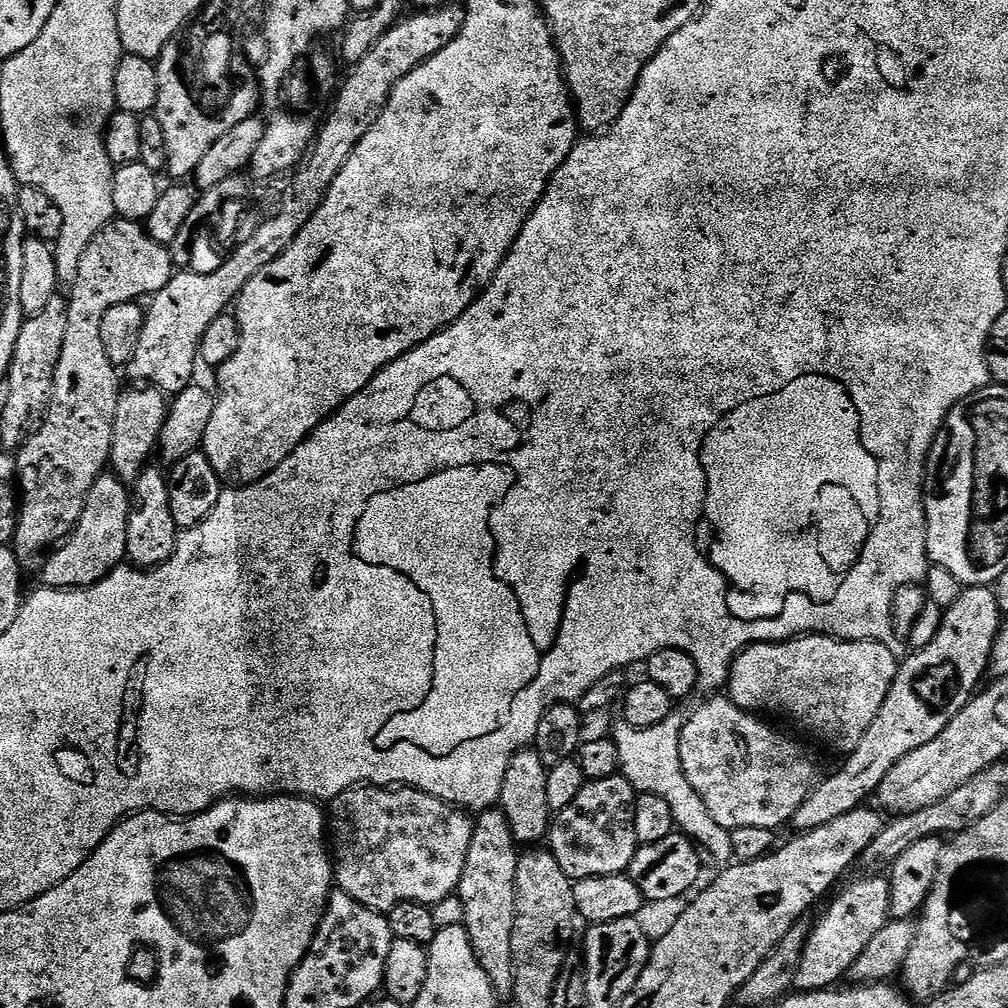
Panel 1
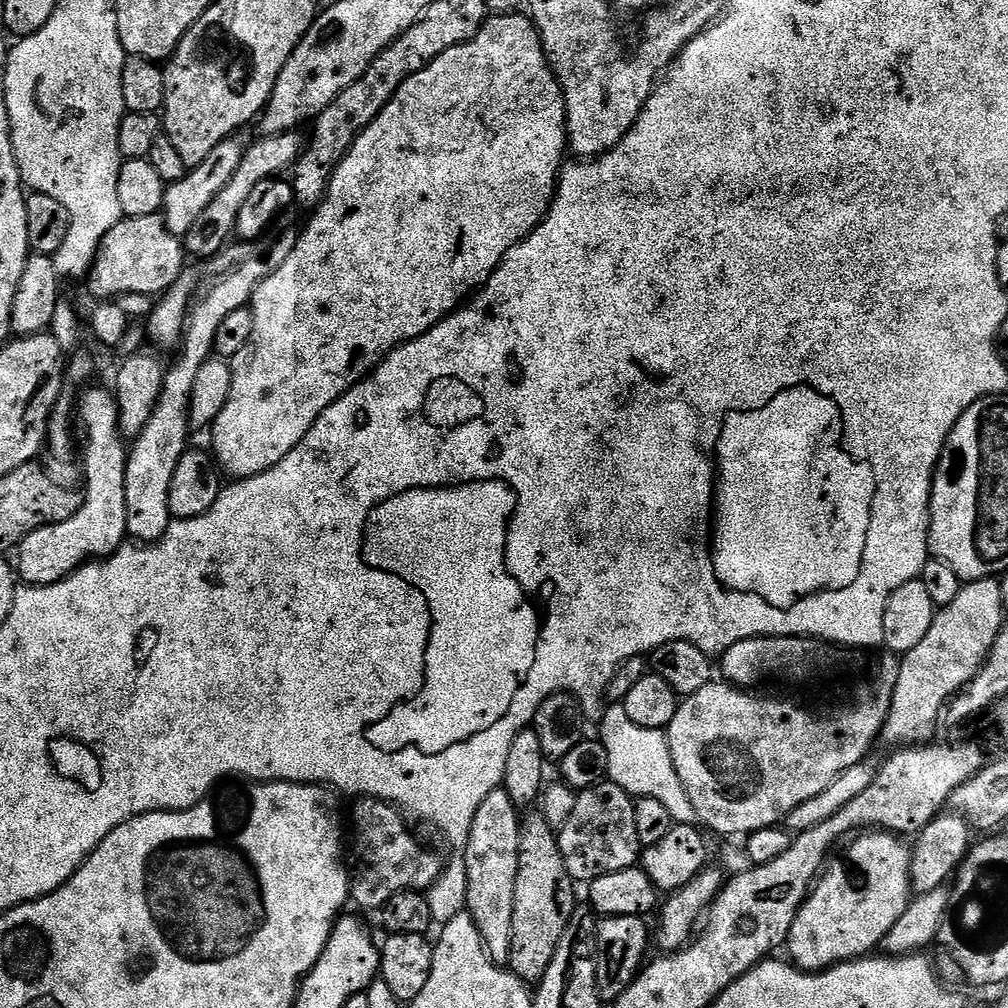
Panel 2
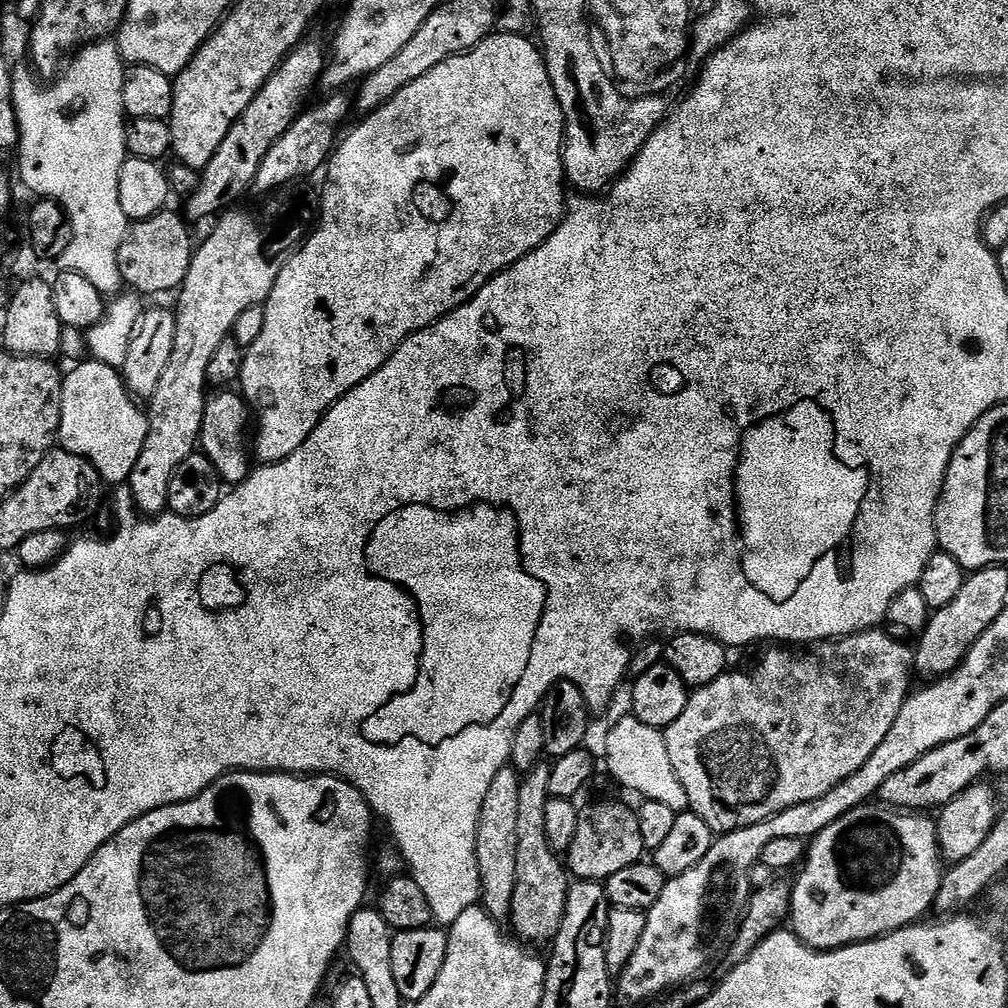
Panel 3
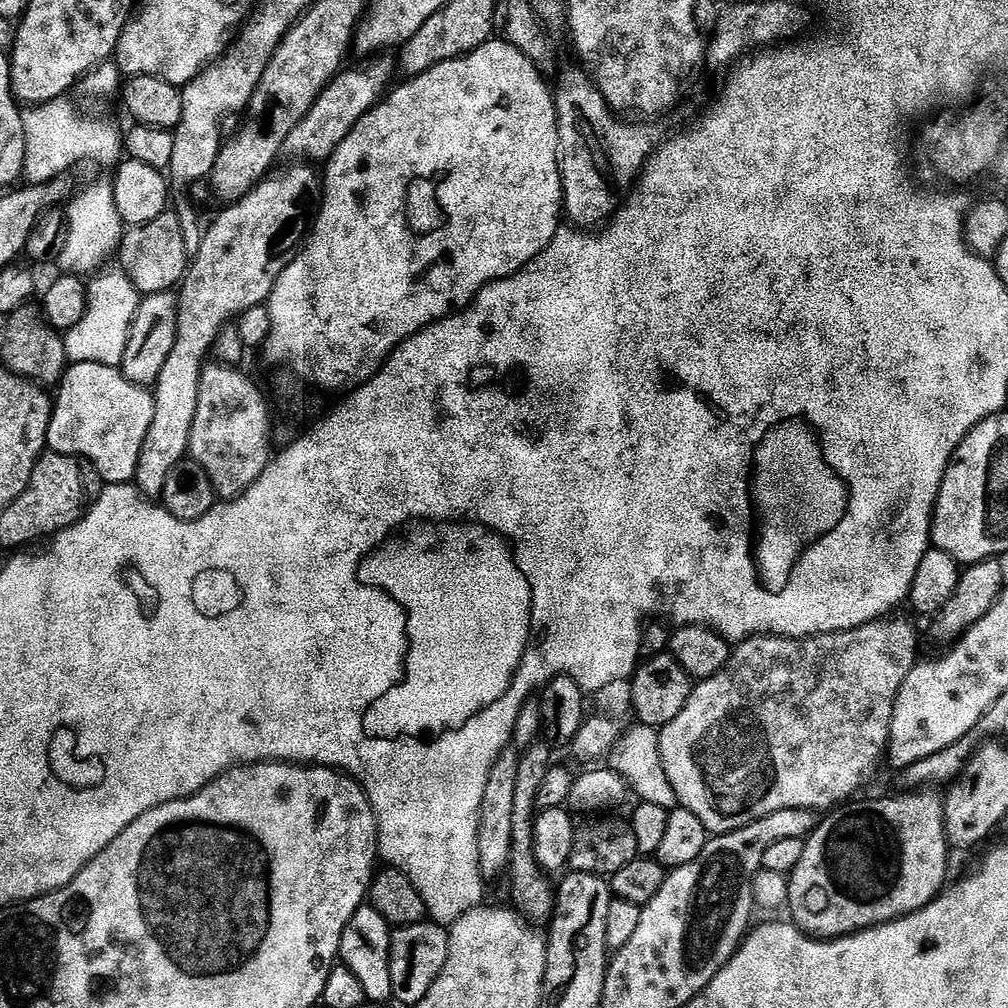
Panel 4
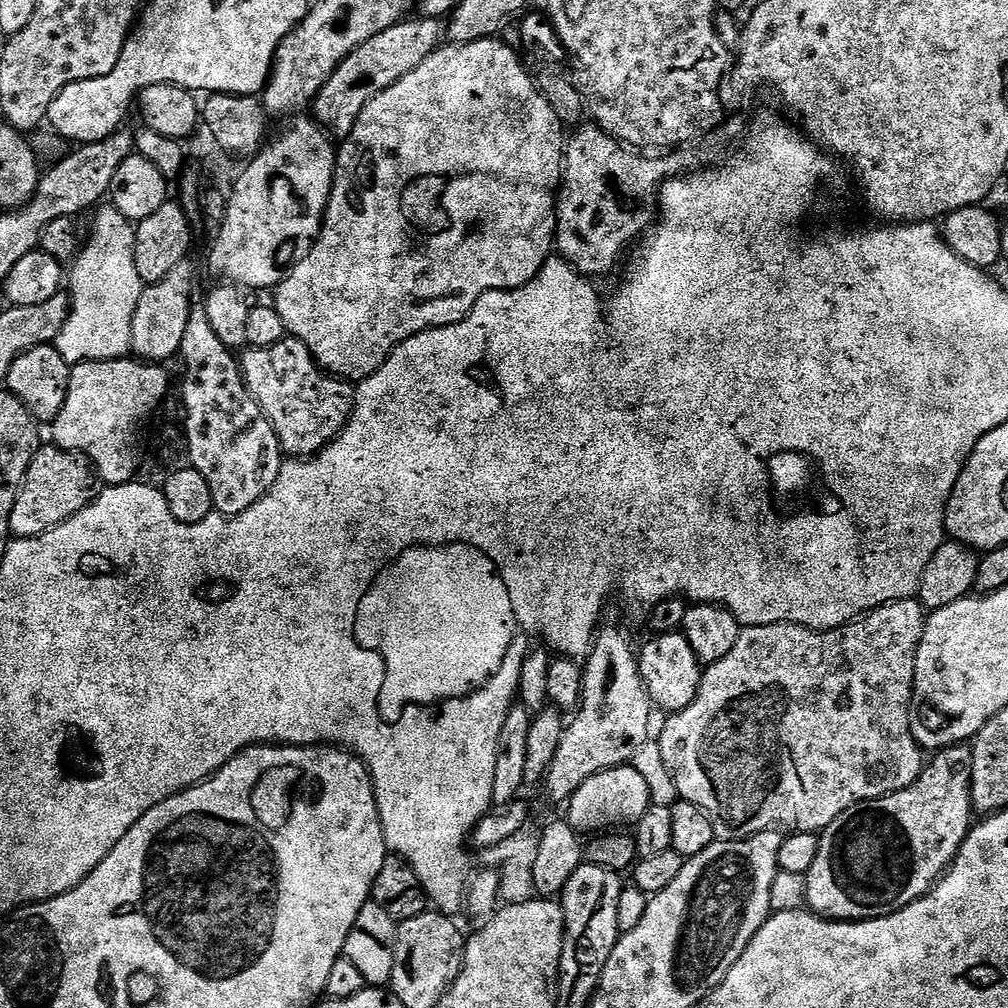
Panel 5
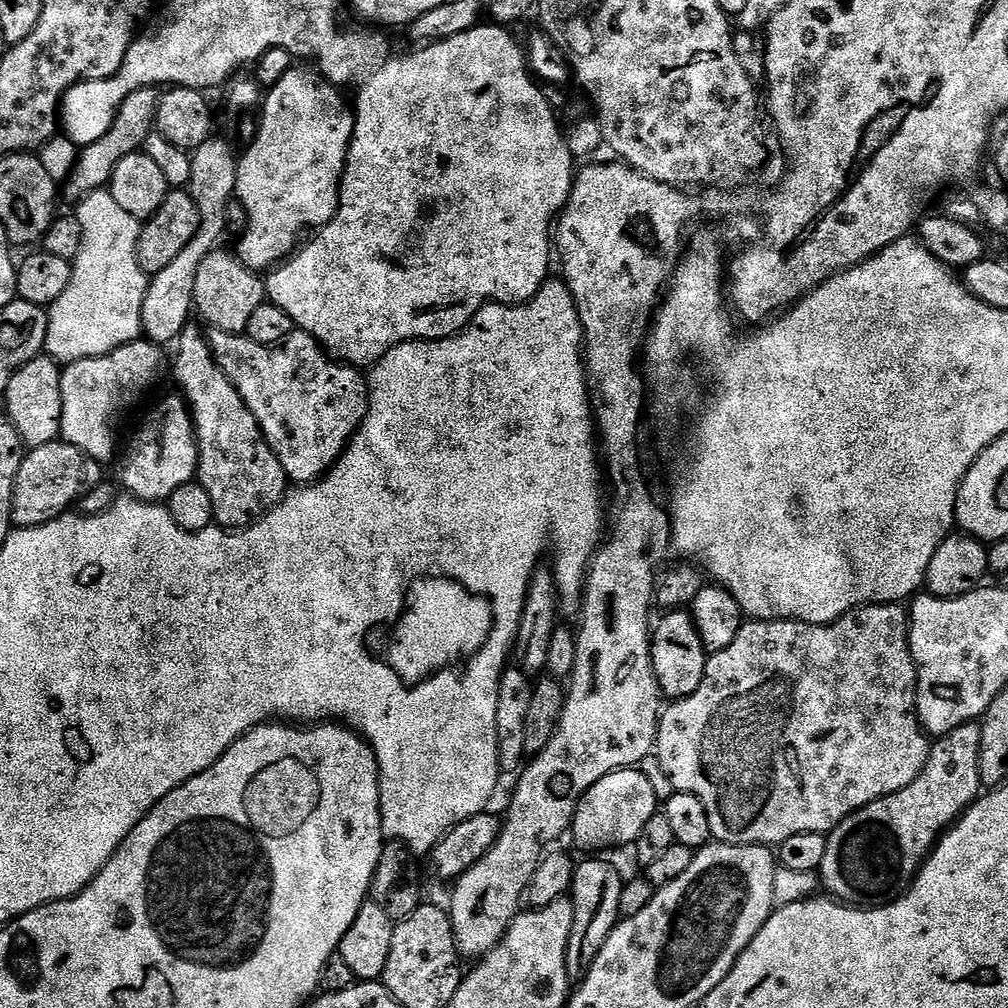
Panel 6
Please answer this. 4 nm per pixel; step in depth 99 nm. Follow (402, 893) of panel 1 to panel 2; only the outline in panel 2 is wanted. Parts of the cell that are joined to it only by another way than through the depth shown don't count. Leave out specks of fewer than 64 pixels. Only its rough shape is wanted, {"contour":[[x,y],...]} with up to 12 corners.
{"contour":[[399,808],[352,812],[350,896],[383,909],[436,885],[442,863]]}

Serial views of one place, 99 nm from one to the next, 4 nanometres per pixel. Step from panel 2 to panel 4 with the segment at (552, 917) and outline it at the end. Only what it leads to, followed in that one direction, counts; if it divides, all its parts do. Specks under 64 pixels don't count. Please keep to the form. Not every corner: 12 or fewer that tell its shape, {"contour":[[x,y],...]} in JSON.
{"contour":[[553,745],[520,752],[514,793],[512,900],[533,922],[556,910],[556,888],[532,853],[535,799]]}

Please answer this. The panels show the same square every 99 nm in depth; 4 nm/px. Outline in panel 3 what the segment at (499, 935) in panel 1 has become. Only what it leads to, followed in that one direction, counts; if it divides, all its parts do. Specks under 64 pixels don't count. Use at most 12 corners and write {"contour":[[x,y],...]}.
{"contour":[[521,773],[494,774],[478,818],[479,907],[511,917]]}

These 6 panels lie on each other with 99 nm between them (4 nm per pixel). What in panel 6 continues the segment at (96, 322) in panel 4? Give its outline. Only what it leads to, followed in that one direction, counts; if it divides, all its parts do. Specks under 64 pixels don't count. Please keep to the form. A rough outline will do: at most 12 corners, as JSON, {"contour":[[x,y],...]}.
{"contour":[[91,192],[44,352],[64,366],[141,339],[142,222]]}

